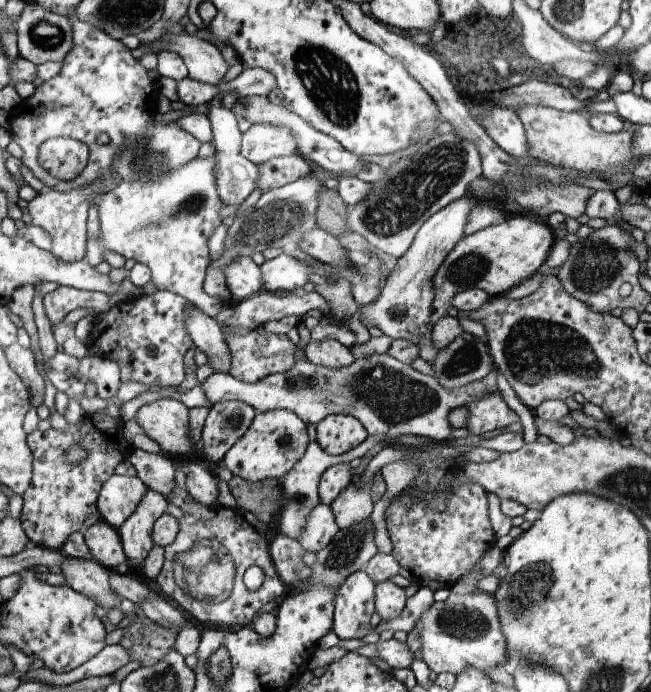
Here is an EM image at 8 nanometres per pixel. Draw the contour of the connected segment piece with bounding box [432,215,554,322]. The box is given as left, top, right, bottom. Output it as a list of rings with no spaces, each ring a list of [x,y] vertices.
[[[513,215],[504,221],[464,236],[443,262],[435,280],[435,302],[432,319],[438,322],[448,315],[454,298],[468,289],[484,290],[488,296],[505,295],[522,280],[532,276],[550,254],[554,236],[535,216]]]

